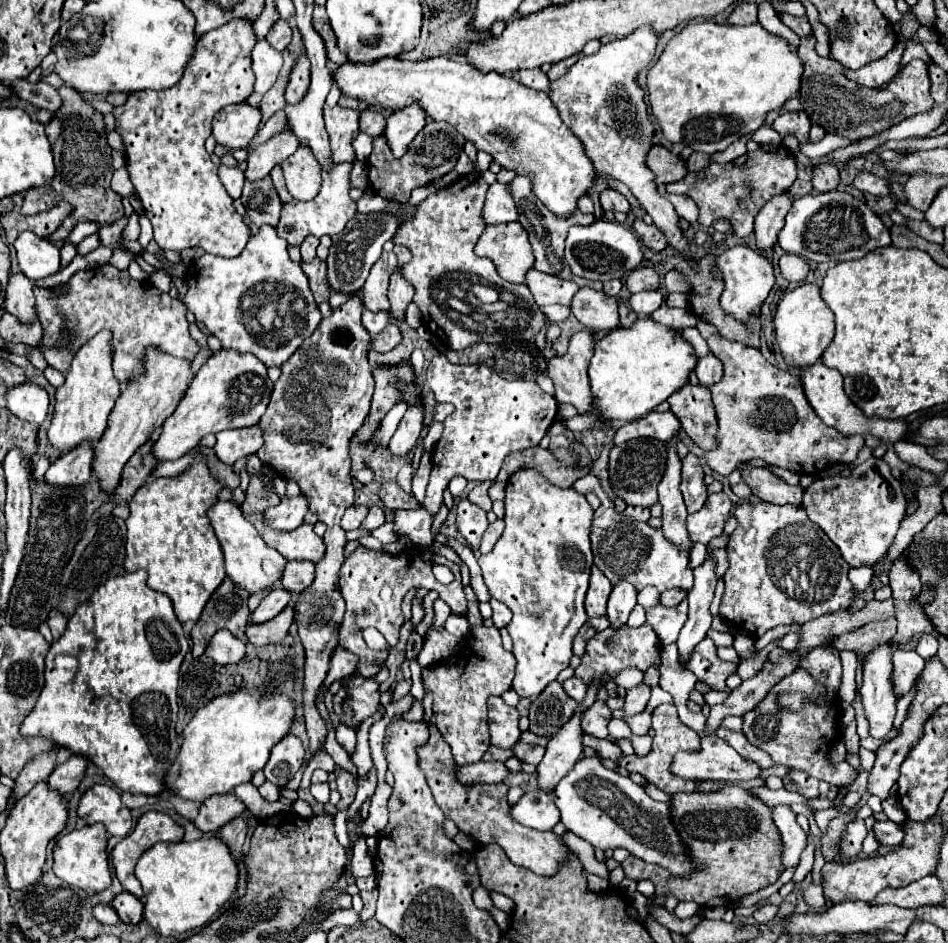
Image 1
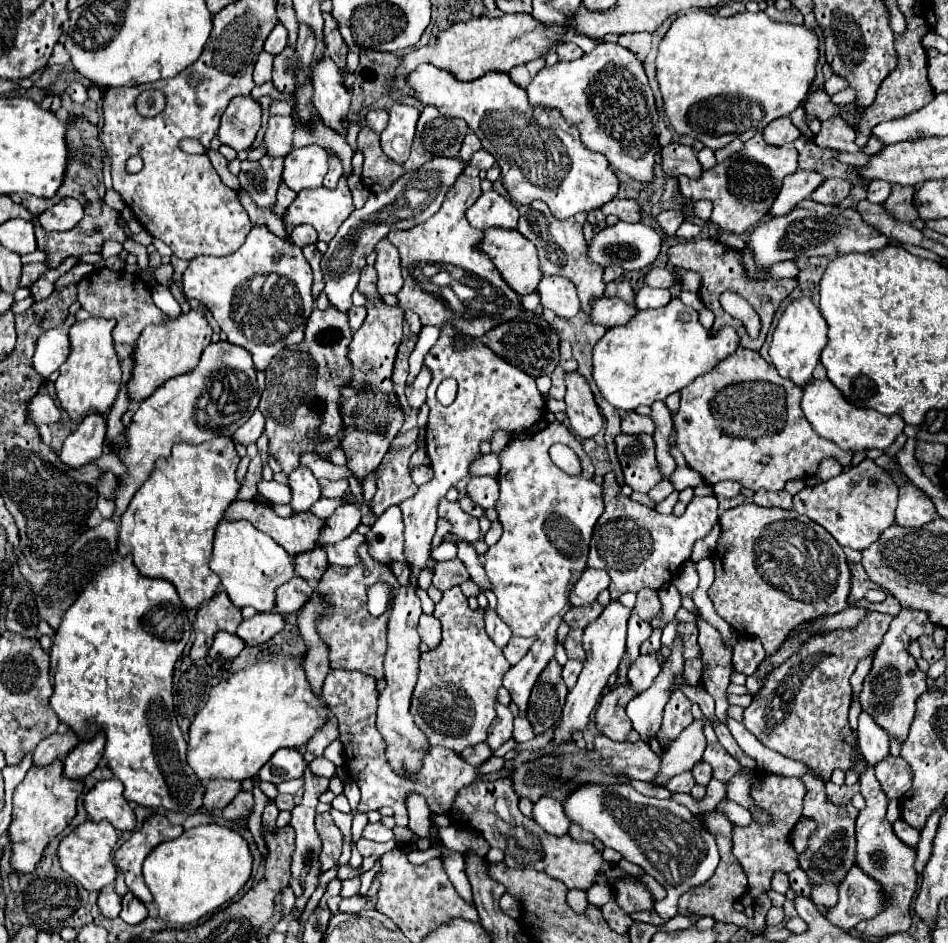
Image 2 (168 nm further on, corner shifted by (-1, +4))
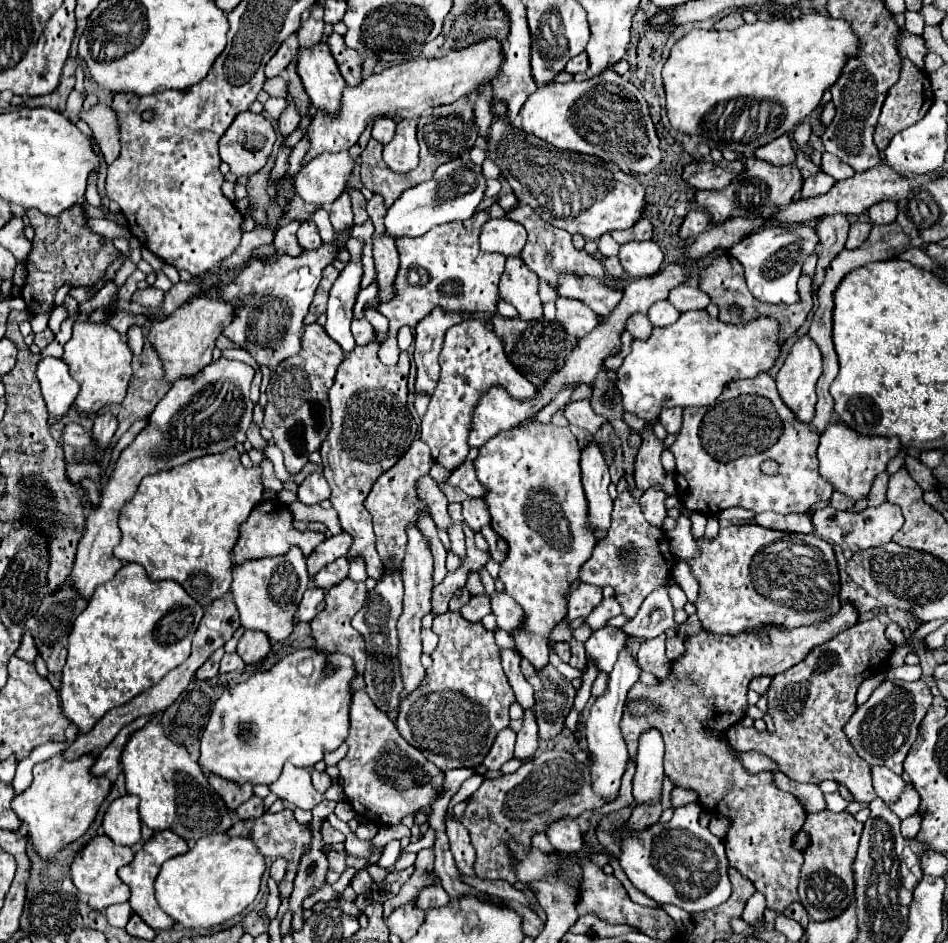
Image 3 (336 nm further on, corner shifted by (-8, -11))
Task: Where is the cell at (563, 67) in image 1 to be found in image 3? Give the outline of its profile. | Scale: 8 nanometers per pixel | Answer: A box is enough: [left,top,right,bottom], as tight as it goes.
[566,52,588,74]

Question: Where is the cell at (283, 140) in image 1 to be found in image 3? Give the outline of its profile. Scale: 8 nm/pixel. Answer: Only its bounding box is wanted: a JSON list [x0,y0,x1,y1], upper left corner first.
[278,94,300,134]

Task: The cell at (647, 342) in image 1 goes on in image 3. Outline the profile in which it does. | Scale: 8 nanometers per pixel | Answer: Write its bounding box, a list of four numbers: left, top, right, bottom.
[618,310,780,422]

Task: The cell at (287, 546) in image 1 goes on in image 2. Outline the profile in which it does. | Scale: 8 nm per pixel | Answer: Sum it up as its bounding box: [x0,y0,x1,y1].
[225,499,325,557]

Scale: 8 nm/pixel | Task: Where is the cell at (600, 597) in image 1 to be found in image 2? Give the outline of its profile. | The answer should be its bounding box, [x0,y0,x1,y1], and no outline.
[571,569,611,607]

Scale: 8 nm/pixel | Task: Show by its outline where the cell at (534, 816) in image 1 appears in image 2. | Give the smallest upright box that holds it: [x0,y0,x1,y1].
[533,795,571,835]

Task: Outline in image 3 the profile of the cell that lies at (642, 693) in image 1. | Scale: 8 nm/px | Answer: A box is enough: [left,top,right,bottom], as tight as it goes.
[638,634,670,678]

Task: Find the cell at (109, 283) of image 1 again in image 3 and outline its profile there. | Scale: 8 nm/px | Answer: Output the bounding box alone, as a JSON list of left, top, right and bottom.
[108,312,146,336]

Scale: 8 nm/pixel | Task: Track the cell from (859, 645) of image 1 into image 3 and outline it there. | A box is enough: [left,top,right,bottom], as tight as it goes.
[728,618,894,804]

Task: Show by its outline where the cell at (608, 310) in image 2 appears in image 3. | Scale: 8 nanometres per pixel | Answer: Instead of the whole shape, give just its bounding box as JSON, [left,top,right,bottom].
[628,314,654,340]

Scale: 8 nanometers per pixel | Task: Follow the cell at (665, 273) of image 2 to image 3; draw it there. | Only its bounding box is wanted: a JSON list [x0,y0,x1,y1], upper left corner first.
[668,286,710,312]

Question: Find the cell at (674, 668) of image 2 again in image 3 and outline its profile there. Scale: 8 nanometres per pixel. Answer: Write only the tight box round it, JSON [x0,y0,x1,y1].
[634,732,664,804]

